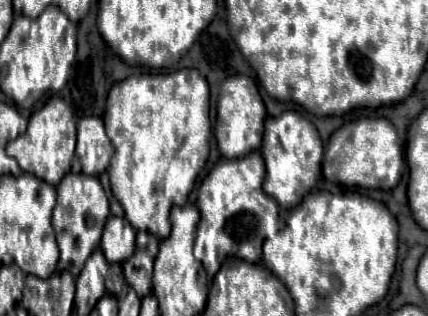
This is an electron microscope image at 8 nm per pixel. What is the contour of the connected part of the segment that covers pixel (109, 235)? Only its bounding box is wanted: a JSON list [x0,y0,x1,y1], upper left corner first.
[101,217,135,263]

